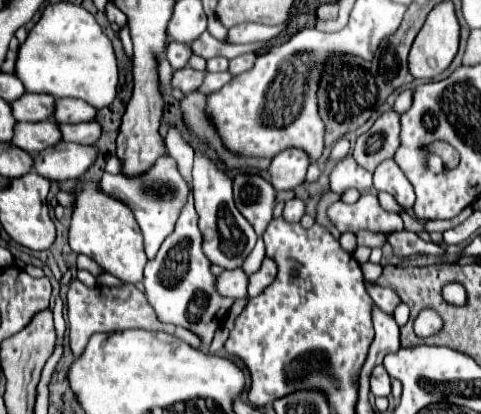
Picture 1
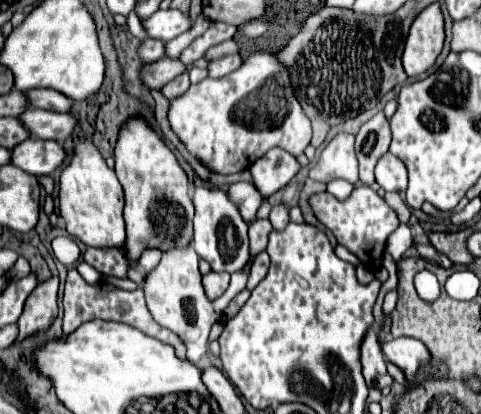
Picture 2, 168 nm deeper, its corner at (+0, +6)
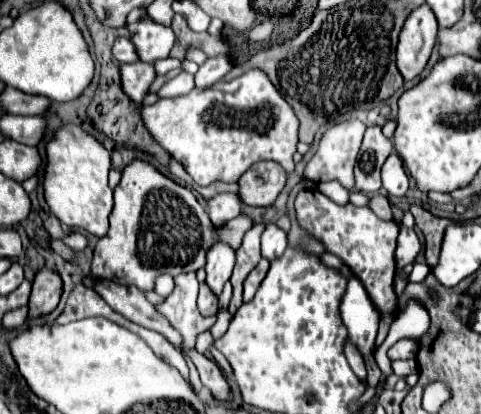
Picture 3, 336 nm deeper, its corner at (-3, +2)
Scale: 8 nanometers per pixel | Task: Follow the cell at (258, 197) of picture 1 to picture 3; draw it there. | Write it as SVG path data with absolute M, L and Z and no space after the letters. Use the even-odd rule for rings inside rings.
M218 194L208 200L208 216L216 226L222 226L228 220L240 216L240 210L242 204L236 194Z

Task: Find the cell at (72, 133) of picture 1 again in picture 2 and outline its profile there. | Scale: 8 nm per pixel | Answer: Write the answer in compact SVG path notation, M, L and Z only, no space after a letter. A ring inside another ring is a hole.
M37 108L25 112L25 116L21 116L21 122L25 124L25 128L29 128L31 136L57 142L65 142L77 126L77 118L73 114L59 114Z

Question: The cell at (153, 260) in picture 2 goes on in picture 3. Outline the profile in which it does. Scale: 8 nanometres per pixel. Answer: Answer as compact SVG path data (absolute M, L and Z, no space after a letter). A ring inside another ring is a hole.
M162 274L156 280L156 292L162 296L168 296L168 292L172 292L172 290L174 290L174 278L170 274Z

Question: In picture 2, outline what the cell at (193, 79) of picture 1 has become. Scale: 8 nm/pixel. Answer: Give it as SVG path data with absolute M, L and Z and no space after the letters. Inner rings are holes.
M163 58L153 64L147 64L141 72L141 78L149 88L161 90L167 82L181 76L183 72L187 72L187 68L179 58Z

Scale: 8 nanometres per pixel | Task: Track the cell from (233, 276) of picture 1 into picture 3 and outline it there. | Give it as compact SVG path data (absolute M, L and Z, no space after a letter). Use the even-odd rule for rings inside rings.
M202 282L200 294L198 294L198 310L202 316L214 316L218 312L218 298L212 296L210 288Z

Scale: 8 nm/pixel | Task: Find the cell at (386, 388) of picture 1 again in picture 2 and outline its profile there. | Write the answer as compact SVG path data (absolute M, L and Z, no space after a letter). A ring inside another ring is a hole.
M371 328L361 344L361 364L363 364L363 376L369 388L383 390L385 386L392 386L393 378L387 374L385 358L381 354L381 346L377 344L375 328Z

